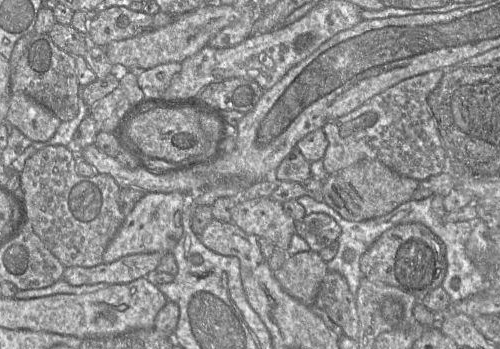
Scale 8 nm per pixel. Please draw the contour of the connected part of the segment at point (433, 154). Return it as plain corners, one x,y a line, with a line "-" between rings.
437,69
405,79
373,96
349,114
327,123
322,128
328,140
322,161
328,175
353,166
362,160
380,161
399,175
418,181
447,170
446,151
427,102
429,94
437,87
442,76
443,71

